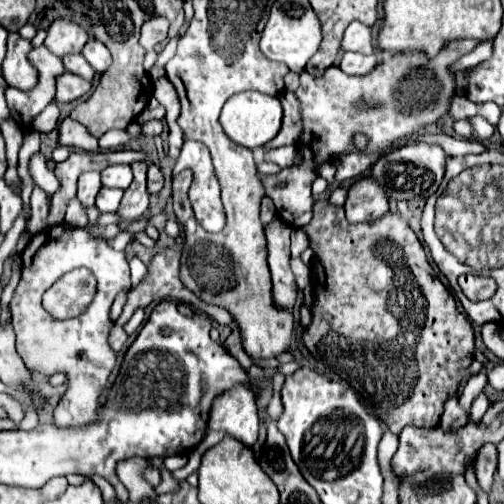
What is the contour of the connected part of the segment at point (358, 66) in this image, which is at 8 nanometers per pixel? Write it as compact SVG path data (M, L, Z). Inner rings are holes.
M344 53L340 61L340 69L348 75L366 75L378 65L376 55L362 55L362 53Z

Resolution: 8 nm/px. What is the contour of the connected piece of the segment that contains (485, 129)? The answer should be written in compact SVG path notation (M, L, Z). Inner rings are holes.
M472 117L470 123L472 123L472 129L474 129L474 139L478 139L478 141L490 139L496 131L484 117Z

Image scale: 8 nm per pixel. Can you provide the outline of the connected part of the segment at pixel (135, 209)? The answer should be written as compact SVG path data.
M134 163L134 165L132 165L134 181L132 181L132 185L124 191L124 197L122 197L122 203L120 203L120 209L118 209L118 213L120 213L120 215L124 217L124 221L128 221L128 223L140 219L140 217L148 211L150 193L148 193L148 189L146 189L146 169L148 169L146 163Z

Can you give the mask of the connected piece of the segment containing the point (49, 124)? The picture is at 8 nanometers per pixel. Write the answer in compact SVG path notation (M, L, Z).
M52 101L38 117L36 117L36 121L34 121L34 127L38 129L38 131L42 131L42 133L50 133L54 127L56 127L56 123L58 123L58 105Z

